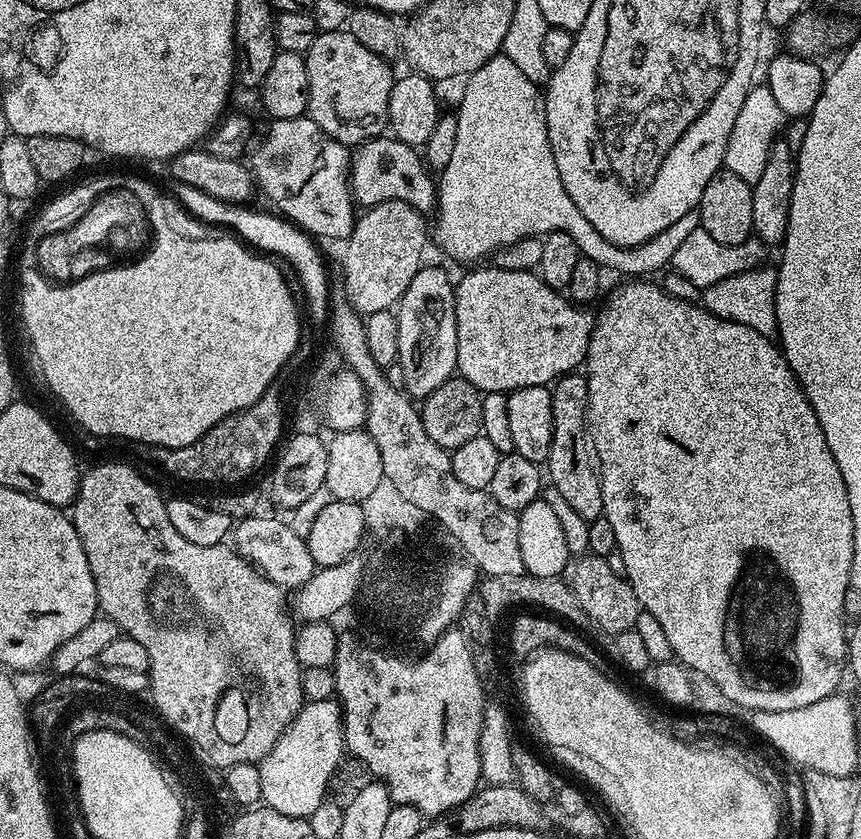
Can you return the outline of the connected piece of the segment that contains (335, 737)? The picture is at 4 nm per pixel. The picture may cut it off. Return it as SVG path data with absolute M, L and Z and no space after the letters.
M332 698L307 701L291 726L278 738L274 750L258 765L263 803L278 810L278 814L312 818L328 792L328 783L340 764L340 755L345 752L341 705Z

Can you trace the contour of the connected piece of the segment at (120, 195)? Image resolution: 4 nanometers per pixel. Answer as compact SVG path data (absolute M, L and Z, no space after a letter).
M123 188L109 190L106 194L99 196L96 200L91 201L91 206L74 225L50 233L46 238L41 240L36 246L34 262L44 274L53 281L66 282L73 275L71 258L101 243L103 245L111 232L116 229L127 229L130 224L142 224L144 220L144 211L141 208L138 198L135 194L130 193Z

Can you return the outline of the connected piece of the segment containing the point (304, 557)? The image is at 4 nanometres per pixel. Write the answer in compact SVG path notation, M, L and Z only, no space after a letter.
M253 514L241 519L233 529L232 544L240 556L247 558L268 580L286 590L300 588L313 577L318 565L313 562L307 539L284 521L272 516Z

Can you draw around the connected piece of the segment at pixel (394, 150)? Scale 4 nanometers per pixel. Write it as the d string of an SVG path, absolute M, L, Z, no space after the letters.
M395 138L384 139L367 140L351 153L350 183L353 201L365 209L370 209L375 204L409 203L420 213L431 213L438 204L438 184L421 153Z

